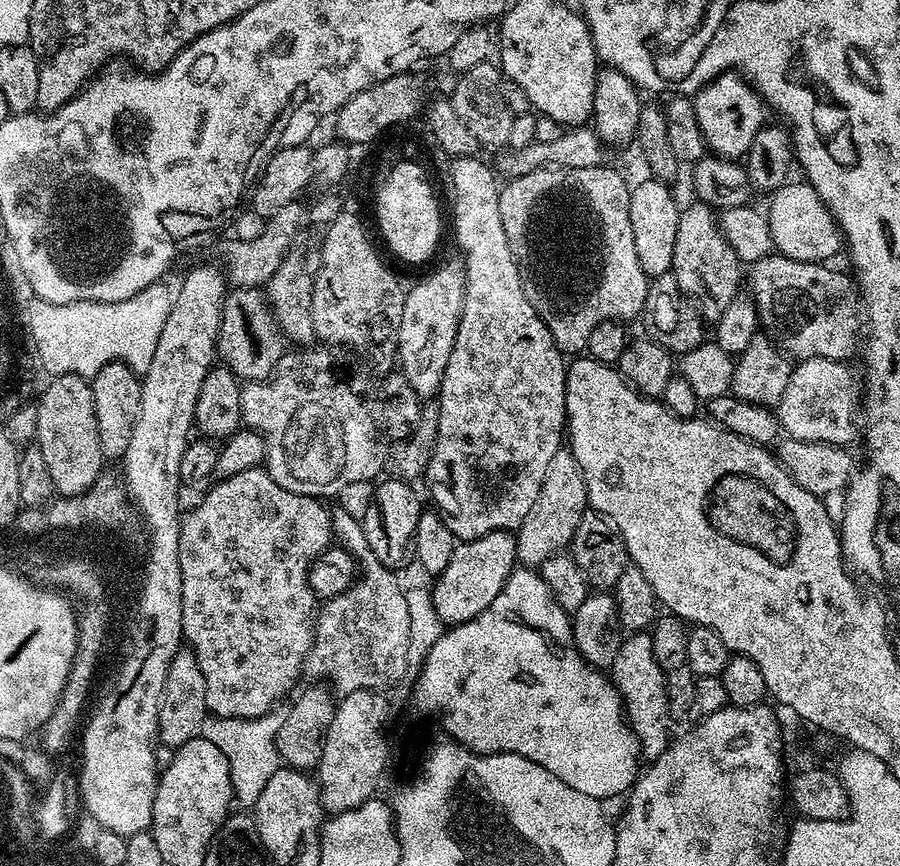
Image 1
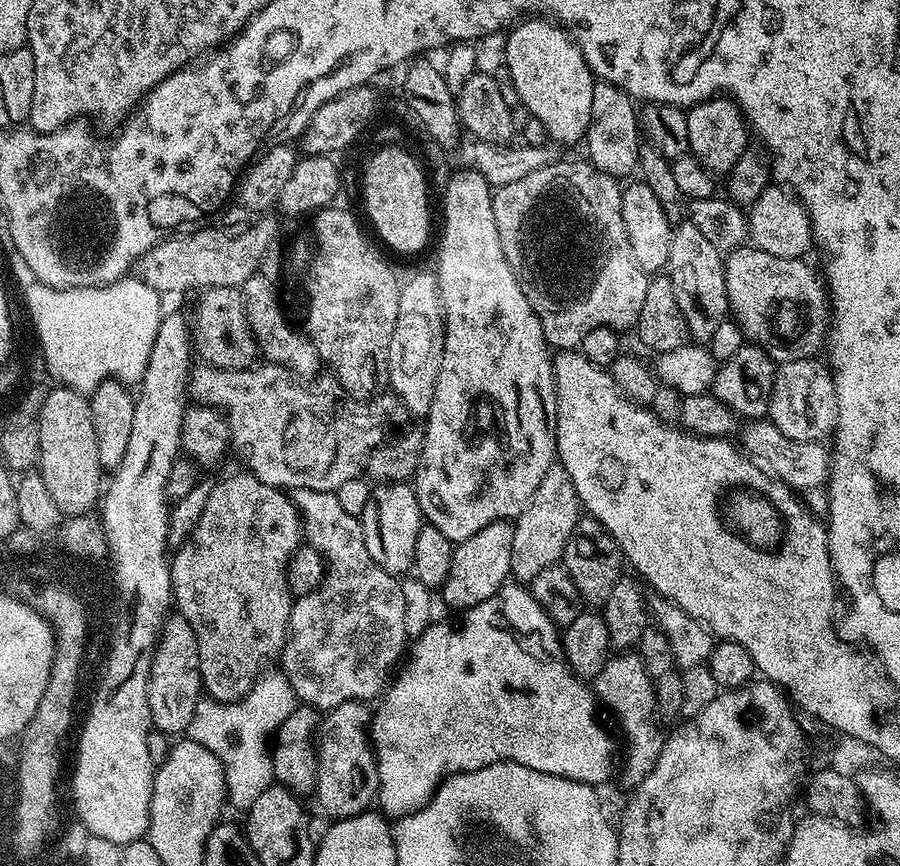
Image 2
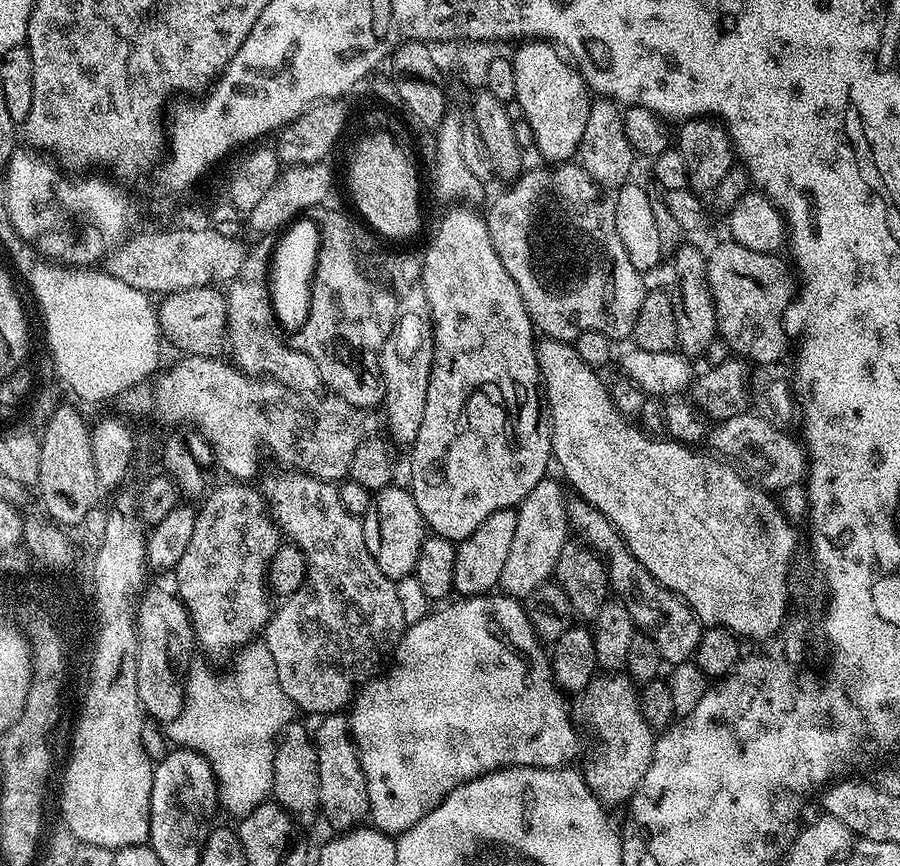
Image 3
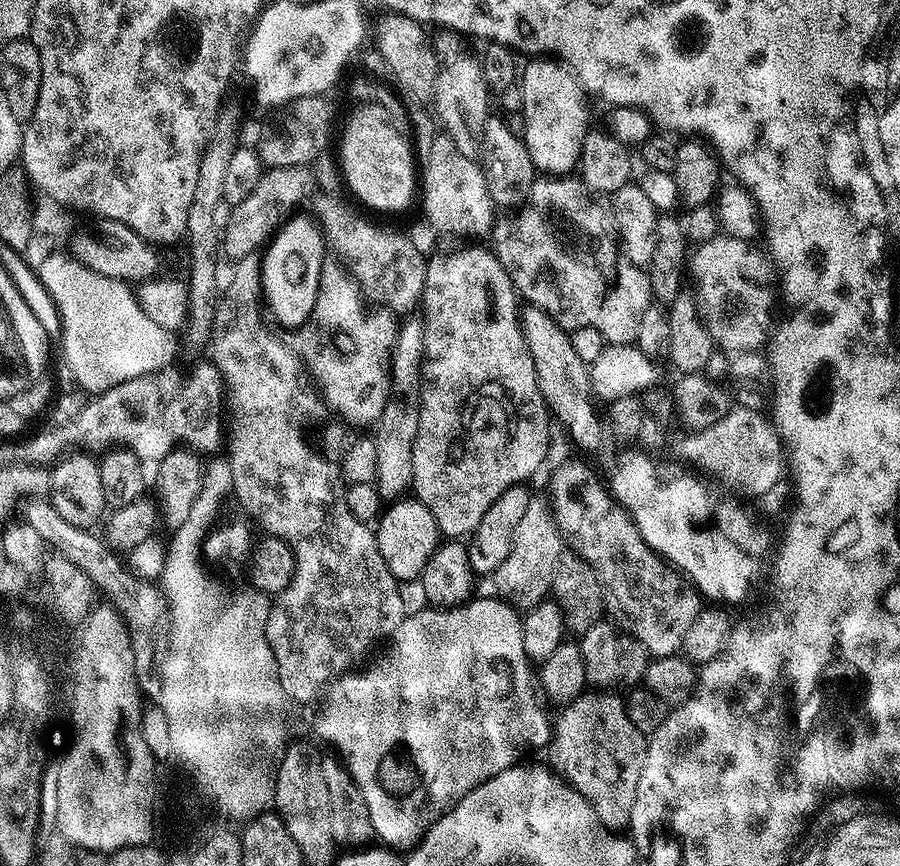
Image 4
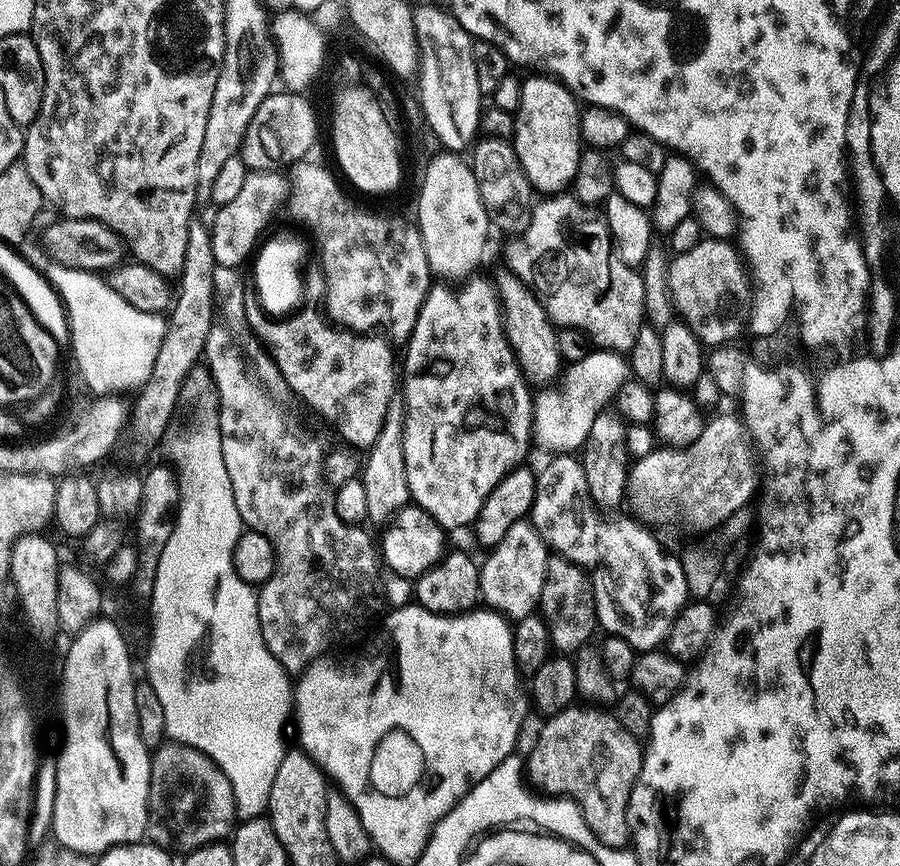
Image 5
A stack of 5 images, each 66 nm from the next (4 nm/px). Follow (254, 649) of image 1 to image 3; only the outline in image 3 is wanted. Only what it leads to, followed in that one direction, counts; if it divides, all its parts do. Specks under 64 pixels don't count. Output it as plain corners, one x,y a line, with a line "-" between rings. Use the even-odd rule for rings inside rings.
248,482
227,483
221,488
213,487
203,497
204,505
199,505
196,513
193,538
174,569
177,588
175,591
188,609
196,640
218,660
239,653
267,628
274,613
274,604
268,601
268,567
275,558
276,551
282,546
282,533
272,519
263,491
259,487
251,488
253,485

